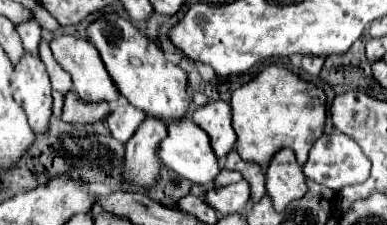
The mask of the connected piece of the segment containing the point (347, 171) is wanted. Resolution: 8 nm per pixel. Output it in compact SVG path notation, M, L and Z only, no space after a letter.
M333 131L333 133L325 133L323 137L319 137L313 143L313 147L309 151L309 161L305 163L303 173L305 173L305 177L313 179L315 183L339 193L343 187L367 181L369 169L371 169L371 161L363 155L359 145L351 137L347 137L345 133Z

